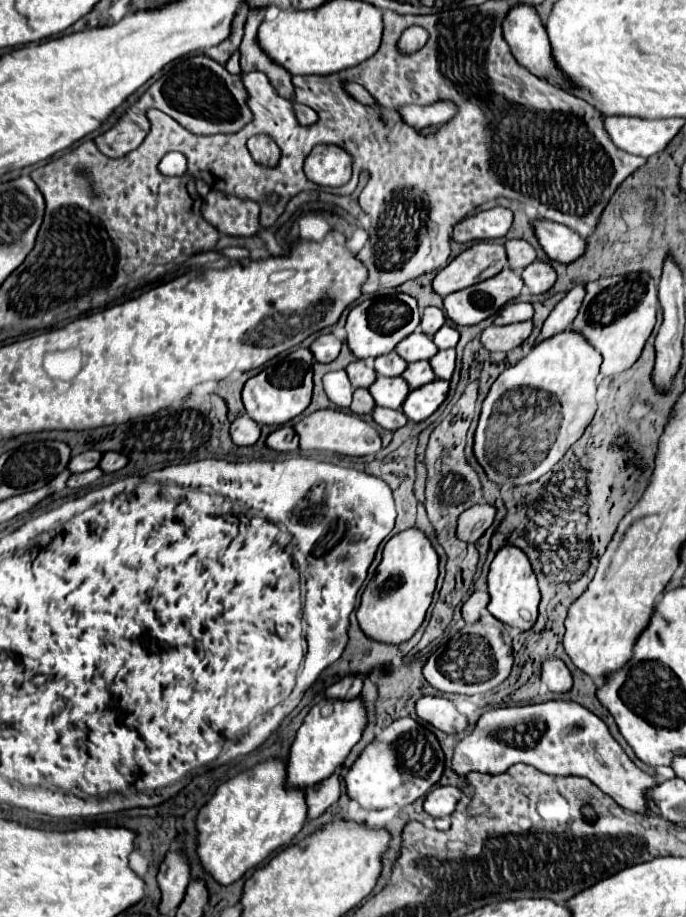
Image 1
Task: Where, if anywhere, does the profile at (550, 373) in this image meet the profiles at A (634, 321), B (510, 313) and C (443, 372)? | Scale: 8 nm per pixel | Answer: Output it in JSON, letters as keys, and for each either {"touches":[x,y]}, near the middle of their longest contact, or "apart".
{"A":{"touches":[585,339]},"B":"apart","C":"apart"}

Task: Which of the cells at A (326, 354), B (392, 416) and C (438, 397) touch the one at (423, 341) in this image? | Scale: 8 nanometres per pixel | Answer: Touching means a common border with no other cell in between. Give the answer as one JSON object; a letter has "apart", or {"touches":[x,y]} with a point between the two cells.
{"A":"apart","B":"apart","C":"apart"}

